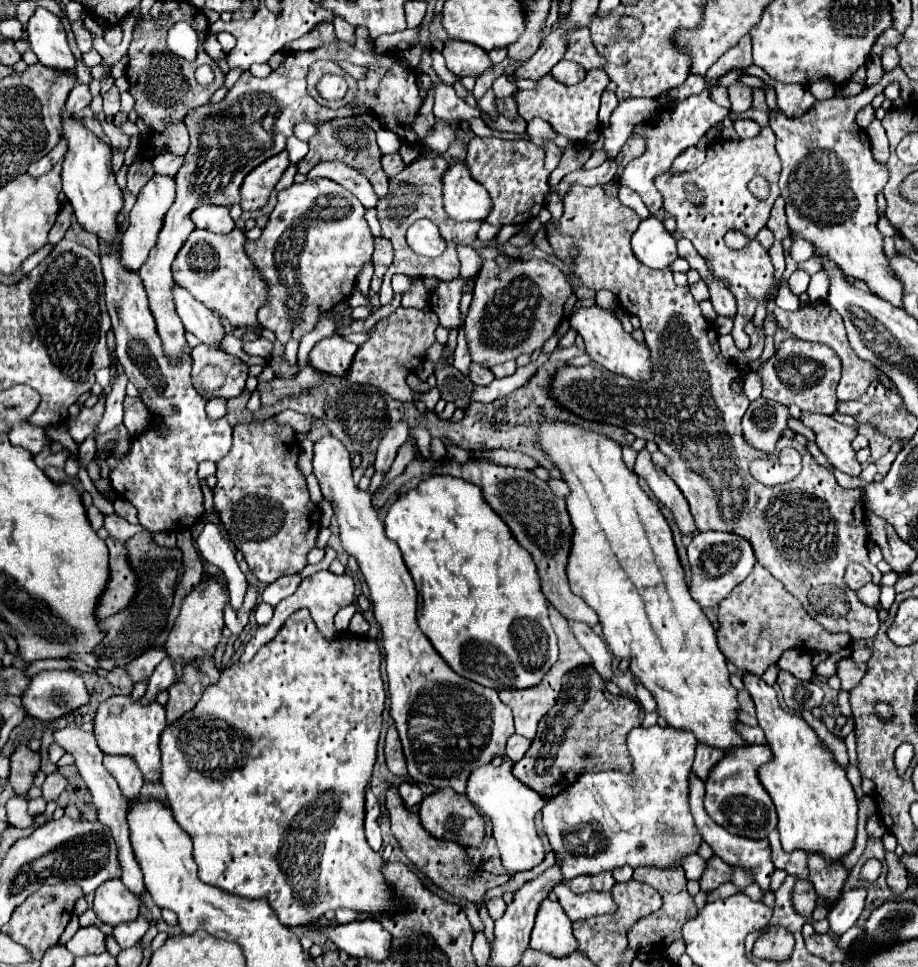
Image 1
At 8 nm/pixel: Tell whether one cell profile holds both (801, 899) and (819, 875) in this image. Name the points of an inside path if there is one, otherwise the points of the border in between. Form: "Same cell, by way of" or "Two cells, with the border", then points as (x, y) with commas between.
Two cells, with the border (807, 880), (809, 882), (809, 885), (813, 888), (815, 897), (817, 897), (819, 901)

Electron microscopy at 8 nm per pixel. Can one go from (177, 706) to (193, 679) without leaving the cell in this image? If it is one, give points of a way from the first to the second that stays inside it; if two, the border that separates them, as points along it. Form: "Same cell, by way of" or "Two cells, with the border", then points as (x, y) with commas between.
Same cell, by way of (186, 693)

